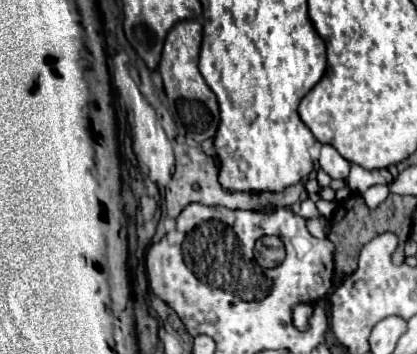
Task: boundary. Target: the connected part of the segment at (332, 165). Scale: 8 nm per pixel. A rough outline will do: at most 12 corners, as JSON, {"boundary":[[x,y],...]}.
{"boundary":[[329,144],[321,148],[319,166],[345,180],[349,162]]}

